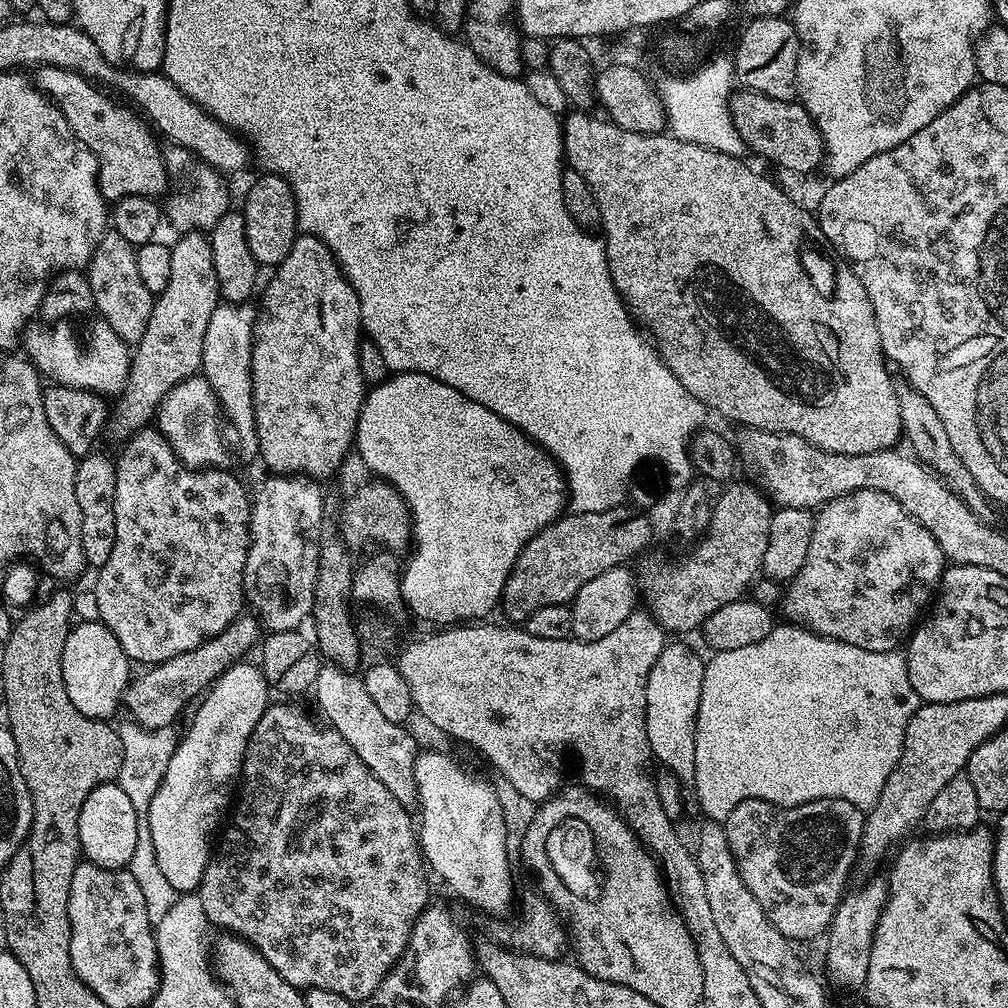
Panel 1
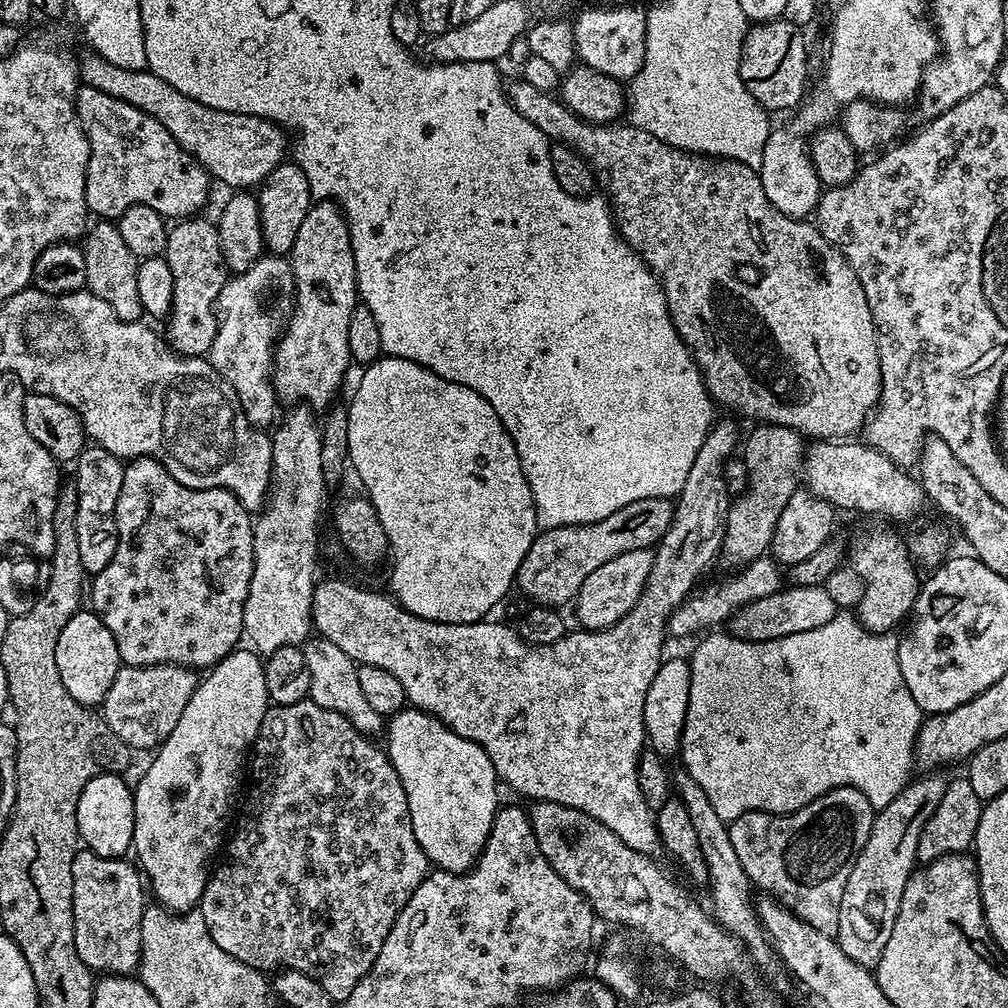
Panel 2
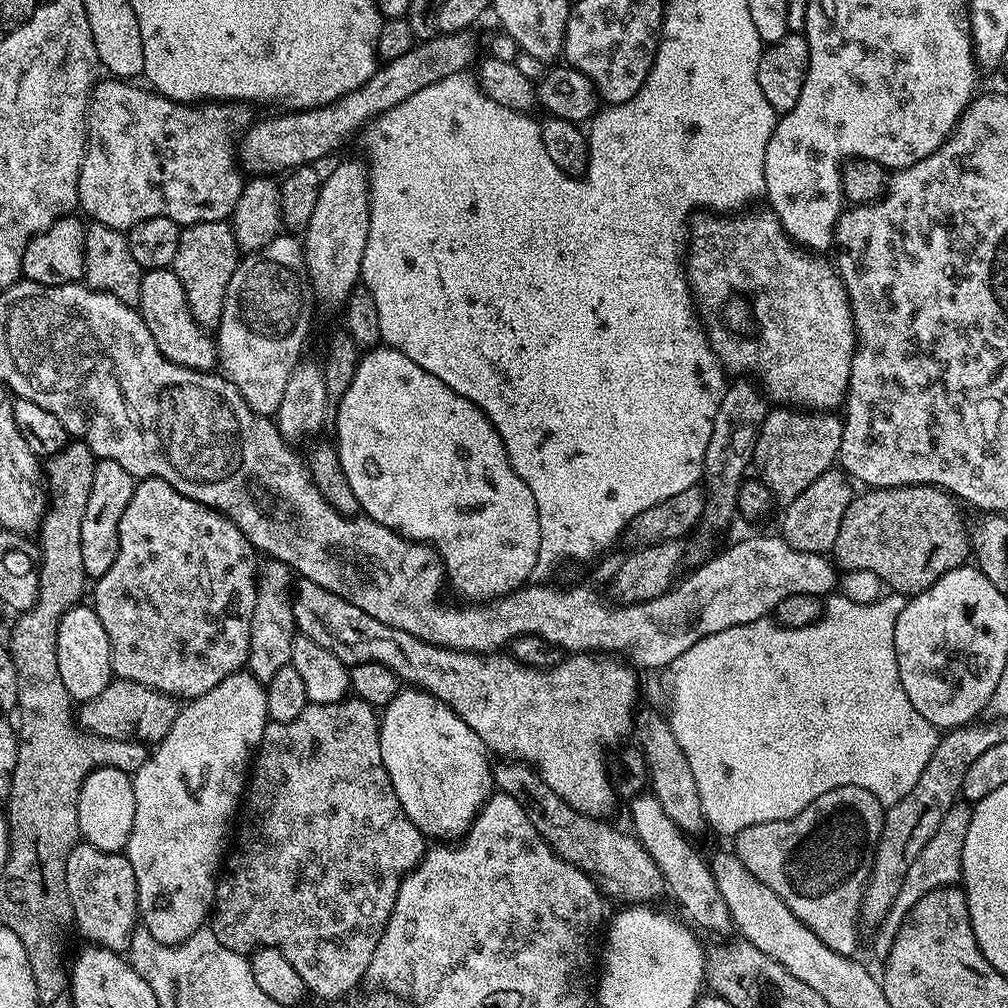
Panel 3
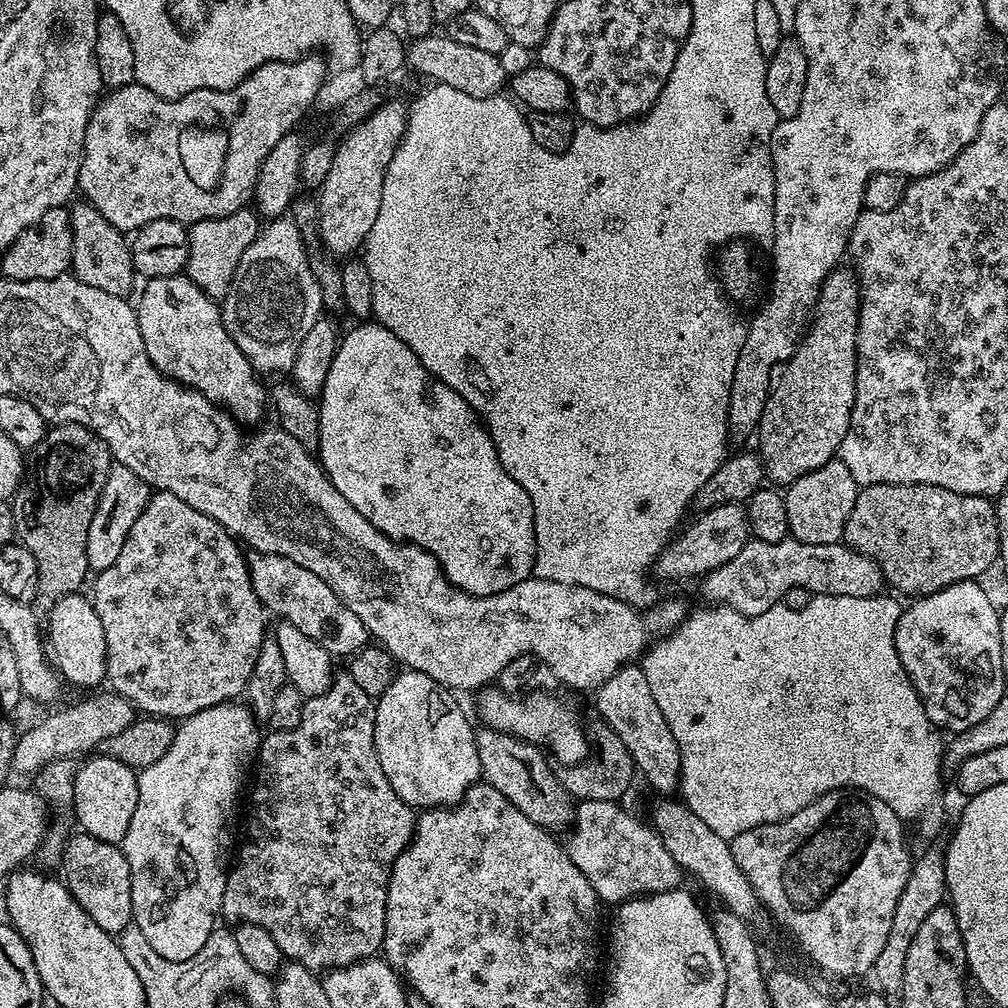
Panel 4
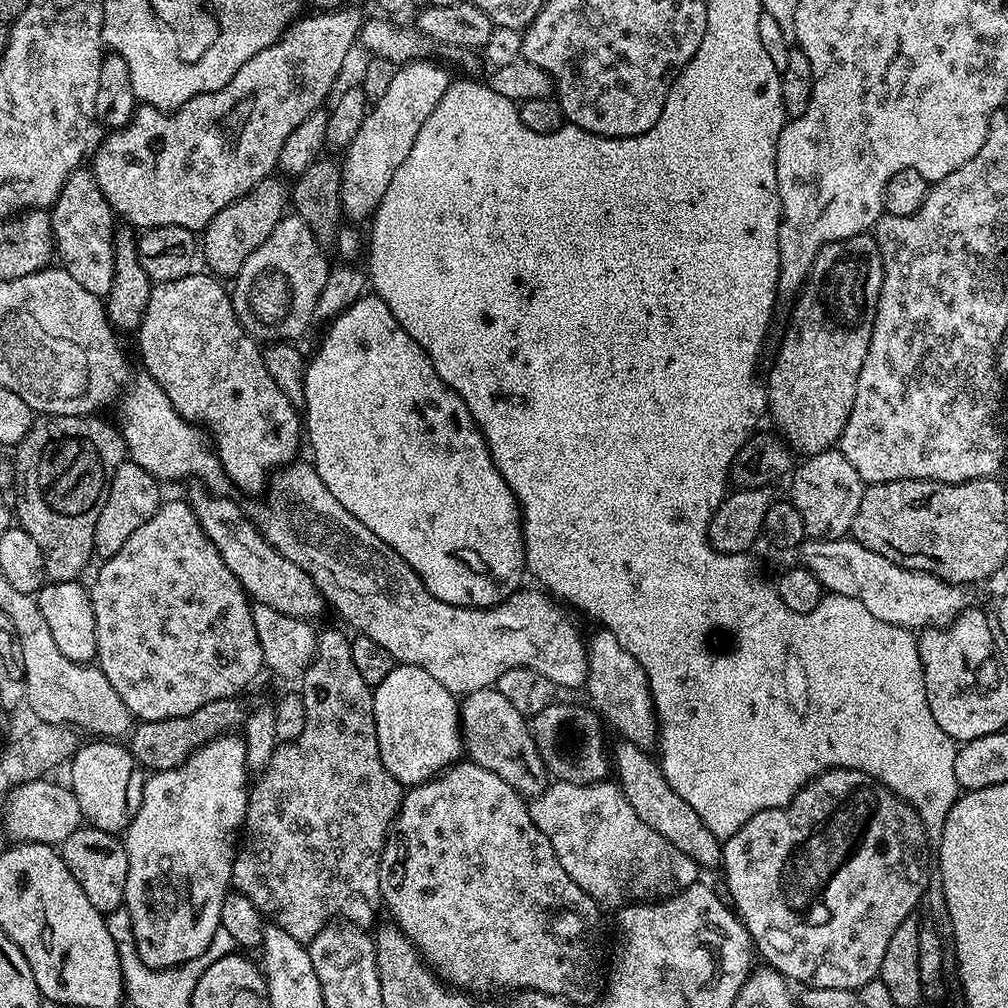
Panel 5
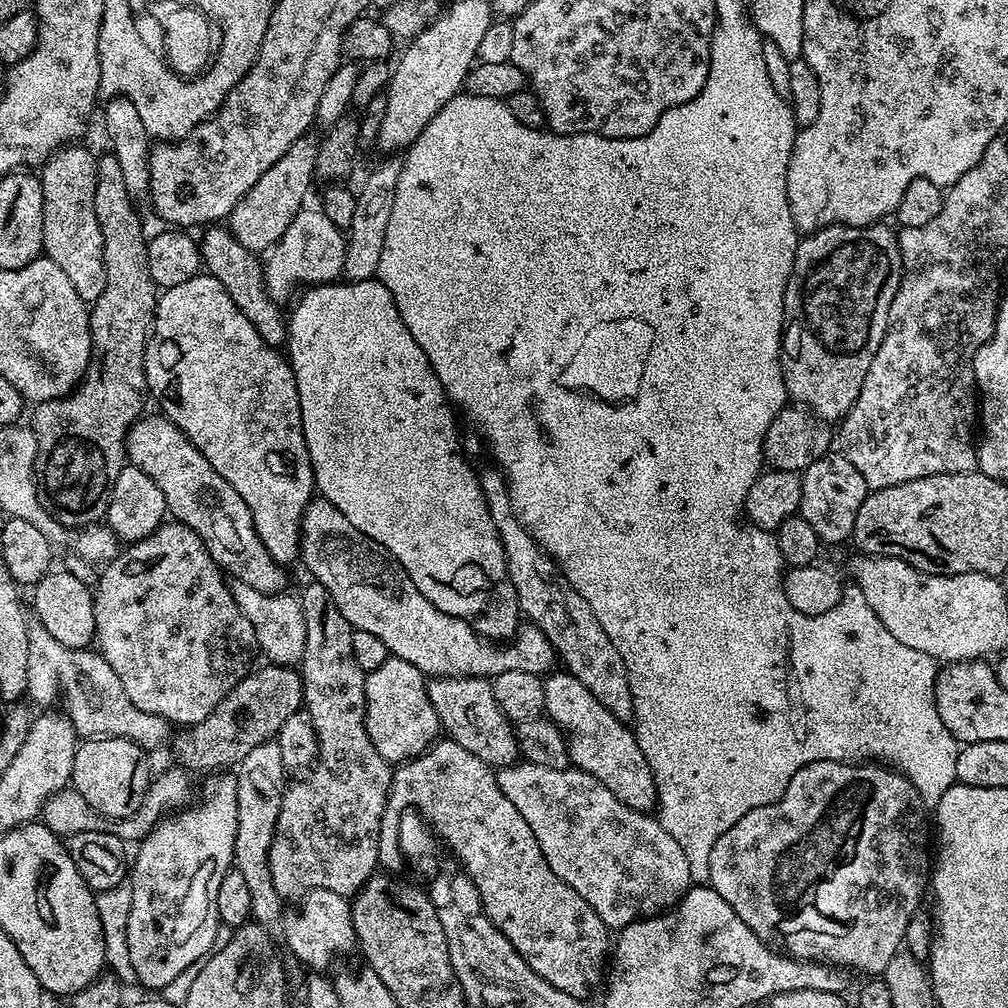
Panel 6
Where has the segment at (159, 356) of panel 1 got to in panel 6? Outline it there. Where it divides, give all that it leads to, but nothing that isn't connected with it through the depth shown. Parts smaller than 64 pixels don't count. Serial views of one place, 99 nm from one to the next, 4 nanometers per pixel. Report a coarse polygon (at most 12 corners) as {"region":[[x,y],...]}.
{"region":[[305,134],[246,190],[229,232],[267,253],[305,207],[317,137]]}

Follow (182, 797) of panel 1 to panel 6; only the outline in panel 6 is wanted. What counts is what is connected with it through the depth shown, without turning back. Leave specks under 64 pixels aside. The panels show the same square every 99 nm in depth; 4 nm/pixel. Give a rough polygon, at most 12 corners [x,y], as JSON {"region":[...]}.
{"region":[[235,775],[163,817],[130,864],[130,966],[162,990],[212,951]]}

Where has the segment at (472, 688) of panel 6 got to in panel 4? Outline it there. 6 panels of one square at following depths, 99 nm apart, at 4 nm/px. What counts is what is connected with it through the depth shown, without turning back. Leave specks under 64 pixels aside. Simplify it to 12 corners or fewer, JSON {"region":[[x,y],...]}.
{"region":[[476,732],[483,783],[530,822],[571,825],[574,798],[537,745]]}

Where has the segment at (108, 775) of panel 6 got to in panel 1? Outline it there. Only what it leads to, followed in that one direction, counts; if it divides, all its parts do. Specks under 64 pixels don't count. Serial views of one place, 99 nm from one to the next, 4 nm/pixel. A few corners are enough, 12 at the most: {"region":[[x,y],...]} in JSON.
{"region":[[119,783],[82,802],[83,859],[127,869],[141,817]]}

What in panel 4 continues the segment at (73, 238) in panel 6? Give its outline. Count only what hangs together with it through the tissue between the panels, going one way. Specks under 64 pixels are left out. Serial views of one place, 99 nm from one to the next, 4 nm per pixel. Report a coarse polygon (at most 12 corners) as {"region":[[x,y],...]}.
{"region":[[73,203],[71,275],[127,297],[138,273],[125,233]]}

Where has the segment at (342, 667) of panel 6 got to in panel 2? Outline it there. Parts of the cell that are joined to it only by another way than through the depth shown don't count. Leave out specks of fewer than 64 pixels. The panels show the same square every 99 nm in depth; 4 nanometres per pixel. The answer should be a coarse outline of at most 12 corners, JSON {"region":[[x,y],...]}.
{"region":[[269,707],[198,905],[333,1002],[430,871],[381,745]]}

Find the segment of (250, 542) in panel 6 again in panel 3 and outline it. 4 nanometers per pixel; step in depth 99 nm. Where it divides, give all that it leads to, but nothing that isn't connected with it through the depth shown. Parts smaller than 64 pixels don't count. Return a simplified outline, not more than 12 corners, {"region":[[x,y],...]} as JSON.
{"region":[[300,578],[299,635],[343,664],[382,662],[403,683],[442,694],[446,670],[478,652],[439,648],[386,626],[354,602]]}

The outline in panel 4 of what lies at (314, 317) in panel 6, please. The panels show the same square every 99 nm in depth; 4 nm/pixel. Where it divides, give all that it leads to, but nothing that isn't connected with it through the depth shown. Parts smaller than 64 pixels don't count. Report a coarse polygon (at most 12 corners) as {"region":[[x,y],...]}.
{"region":[[360,322],[318,397],[342,498],[448,581],[533,575],[479,416]]}

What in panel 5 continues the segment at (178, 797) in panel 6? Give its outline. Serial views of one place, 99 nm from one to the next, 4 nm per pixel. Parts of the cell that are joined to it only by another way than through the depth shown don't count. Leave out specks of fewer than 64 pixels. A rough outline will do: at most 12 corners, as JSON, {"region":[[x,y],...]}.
{"region":[[29,781],[9,792],[16,842],[58,846],[83,825],[71,787]]}

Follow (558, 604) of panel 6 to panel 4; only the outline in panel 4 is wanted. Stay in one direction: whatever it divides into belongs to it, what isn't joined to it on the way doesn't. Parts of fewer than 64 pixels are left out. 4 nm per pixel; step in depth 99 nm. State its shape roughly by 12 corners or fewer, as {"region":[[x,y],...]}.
{"region":[[639,663],[595,689],[596,708],[660,794],[682,758]]}

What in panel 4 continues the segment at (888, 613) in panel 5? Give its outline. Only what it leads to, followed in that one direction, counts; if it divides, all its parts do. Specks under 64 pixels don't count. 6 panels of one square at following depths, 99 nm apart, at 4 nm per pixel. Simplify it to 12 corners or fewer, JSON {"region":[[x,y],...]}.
{"region":[[749,539],[703,577],[705,601],[757,616],[795,588],[875,596],[847,544]]}

